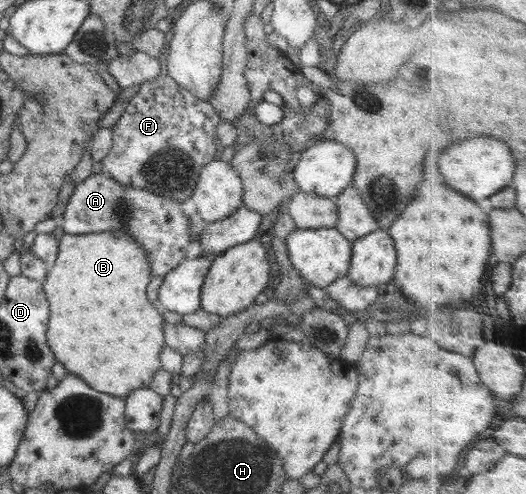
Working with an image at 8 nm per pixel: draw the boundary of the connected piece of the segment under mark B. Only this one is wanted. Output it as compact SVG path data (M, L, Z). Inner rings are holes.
M108 230L107 232L95 232L88 235L70 235L65 233L58 241L58 255L53 266L47 271L46 279L42 281L47 300L49 300L49 330L47 330L47 344L51 348L53 356L61 362L66 372L72 372L75 376L84 380L91 388L99 392L109 393L124 399L129 392L136 388L147 388L153 378L153 374L161 368L160 352L165 346L163 327L166 322L159 309L147 299L146 288L152 278L152 269L149 266L144 248L125 230Z

